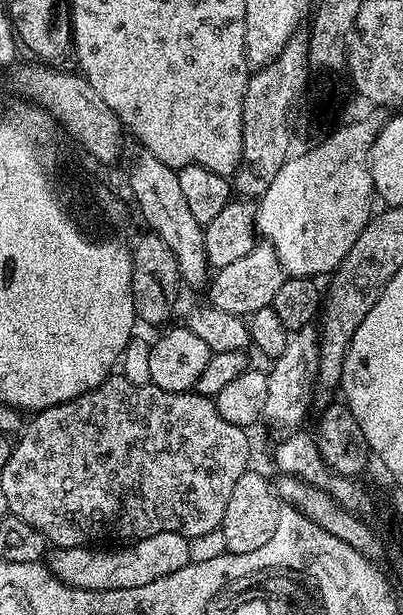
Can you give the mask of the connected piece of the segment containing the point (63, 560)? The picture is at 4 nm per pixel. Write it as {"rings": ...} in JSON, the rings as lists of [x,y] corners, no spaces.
{"rings":[[[159,532],[155,536],[136,539],[132,544],[117,544],[114,546],[117,546],[114,550],[101,550],[105,548],[94,548],[92,545],[76,546],[75,548],[67,548],[66,550],[57,548],[48,555],[47,565],[51,573],[54,574],[60,582],[65,582],[69,586],[74,586],[75,588],[87,588],[88,590],[118,590],[119,588],[140,588],[143,584],[151,584],[151,580],[159,580],[159,576],[171,576],[171,572],[179,572],[179,568],[183,568],[188,562],[190,562],[189,539],[183,537],[181,534],[176,534],[175,532]]]}

